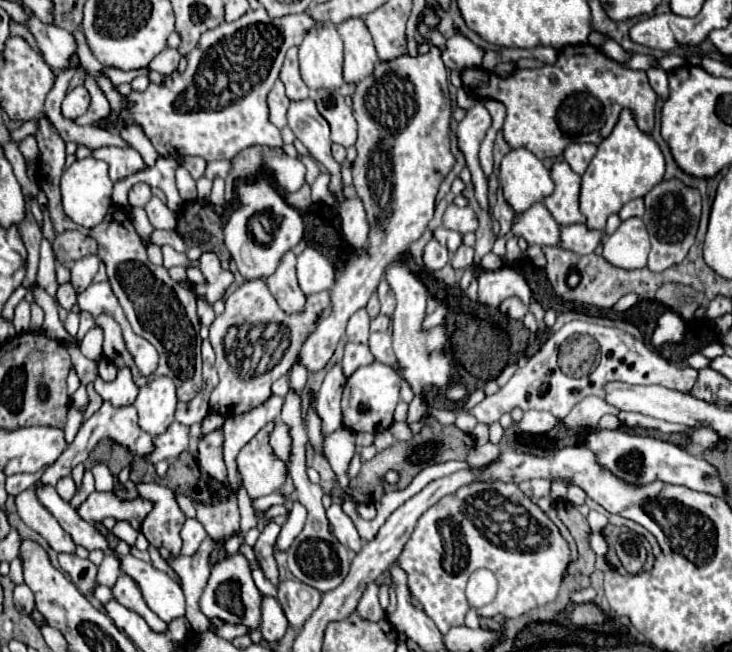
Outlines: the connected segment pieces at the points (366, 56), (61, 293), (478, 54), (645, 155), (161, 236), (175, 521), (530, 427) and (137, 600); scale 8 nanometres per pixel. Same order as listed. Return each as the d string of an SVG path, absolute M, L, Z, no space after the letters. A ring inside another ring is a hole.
M348 18L338 26L338 34L344 40L344 80L350 84L370 76L378 54L374 40L362 18Z
M71 283L60 285L57 290L56 300L66 310L70 310L76 303L77 293Z
M452 36L448 40L448 48L442 52L444 64L450 70L464 70L464 68L476 68L482 66L484 50L476 44L472 44L464 36Z
M624 110L612 134L602 140L596 156L582 176L580 212L586 216L586 226L592 230L602 230L610 214L618 214L626 202L646 196L656 184L662 182L662 176L664 156L658 144L648 134L640 132L630 110Z
M154 230L154 232L150 234L150 240L152 240L152 244L158 244L158 246L168 244L168 246L172 246L176 252L186 252L186 246L184 246L182 238L180 238L174 230Z
M154 482L140 484L138 490L142 498L154 502L154 510L144 520L144 536L148 538L150 544L166 546L172 552L172 556L180 556L180 548L182 548L180 528L186 516L178 508L174 500L174 492Z
M530 410L524 414L524 418L520 422L520 430L528 432L528 434L544 434L544 432L550 432L556 426L556 422L558 422L558 418L552 416L550 412Z
M120 576L120 578L116 580L116 584L112 586L112 596L114 596L114 600L120 602L122 606L126 606L126 608L130 608L132 612L140 614L140 616L148 622L148 626L150 626L152 630L156 630L156 632L166 630L166 622L160 620L160 618L144 604L142 592L140 592L140 588L136 586L136 582L134 582L132 578Z

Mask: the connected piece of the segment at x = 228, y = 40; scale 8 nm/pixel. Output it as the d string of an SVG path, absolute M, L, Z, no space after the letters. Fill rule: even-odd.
M260 6L258 10L246 12L242 18L238 18L238 20L234 20L234 22L218 24L216 28L212 28L212 30L208 30L208 32L202 34L200 44L198 44L198 46L190 52L190 56L188 56L188 68L186 68L184 72L178 72L178 70L176 70L176 72L172 72L172 74L168 74L168 76L164 78L164 84L152 84L152 82L150 82L144 92L132 90L132 92L126 96L126 102L128 102L130 106L124 106L124 108L118 112L118 128L126 128L126 126L132 126L132 124L142 126L146 138L152 142L152 146L156 148L156 152L158 152L160 156L174 156L174 154L176 154L178 158L184 158L184 156L200 156L200 158L204 158L206 162L210 162L210 160L232 160L240 150L244 150L244 148L248 148L248 146L254 146L254 144L260 144L260 146L282 146L280 130L268 120L266 96L268 96L268 92L272 90L274 82L278 80L278 74L280 74L280 68L282 68L282 60L284 60L286 50L288 50L290 46L298 46L298 44L302 42L304 34L306 34L310 28L314 28L314 26L316 26L316 22L314 22L306 12L302 12L302 14L292 14L292 16L282 16L282 18L270 18L262 6Z

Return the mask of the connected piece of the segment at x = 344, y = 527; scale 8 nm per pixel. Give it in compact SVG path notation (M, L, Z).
M332 504L326 512L328 512L328 520L330 520L332 528L334 528L336 538L342 544L346 544L352 554L360 552L360 548L364 546L364 540L358 536L358 530L356 530L352 518L338 504Z

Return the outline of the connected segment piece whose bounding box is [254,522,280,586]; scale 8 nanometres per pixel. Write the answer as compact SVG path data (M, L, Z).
M268 522L268 526L264 528L264 532L260 534L260 538L254 546L254 552L256 552L256 558L262 566L262 572L274 586L280 584L278 582L278 564L276 564L276 558L274 558L274 546L276 546L278 534L280 534L280 526L274 524L274 522Z

